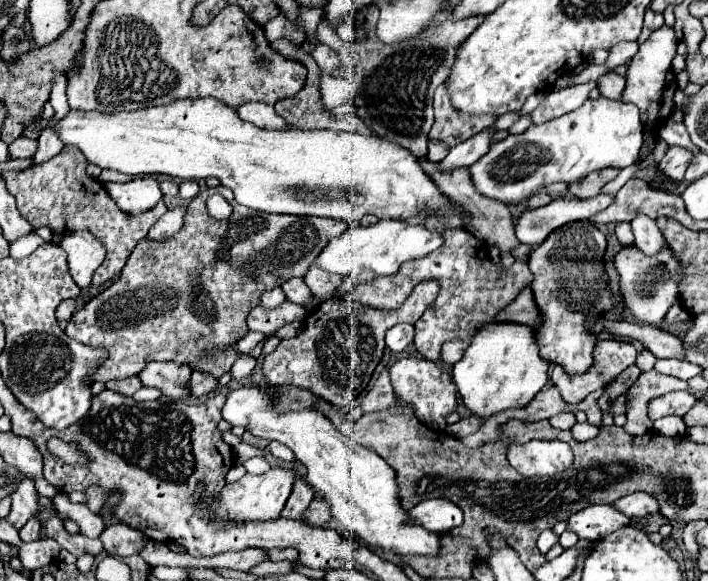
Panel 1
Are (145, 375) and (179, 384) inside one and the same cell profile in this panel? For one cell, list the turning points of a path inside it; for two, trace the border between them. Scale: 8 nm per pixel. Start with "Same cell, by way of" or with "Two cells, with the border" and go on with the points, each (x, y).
Same cell, by way of (162, 366)

